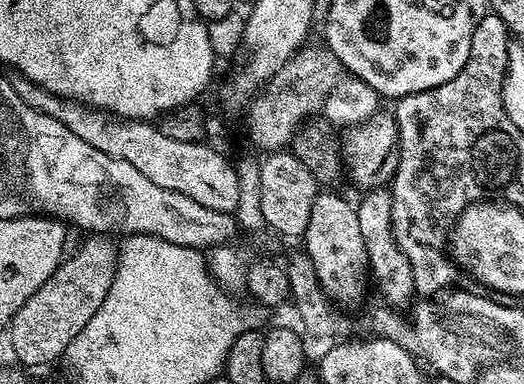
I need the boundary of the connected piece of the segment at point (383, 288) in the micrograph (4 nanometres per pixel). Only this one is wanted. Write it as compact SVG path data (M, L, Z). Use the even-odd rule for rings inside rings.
M387 187L369 189L362 196L363 198L355 205L355 214L357 223L361 226L361 235L365 238L367 263L374 288L375 285L379 288L379 293L388 301L384 301L388 306L403 305L407 300L410 302L416 294L409 259L402 253L394 238L393 223L390 219L390 209L393 207L391 190Z

